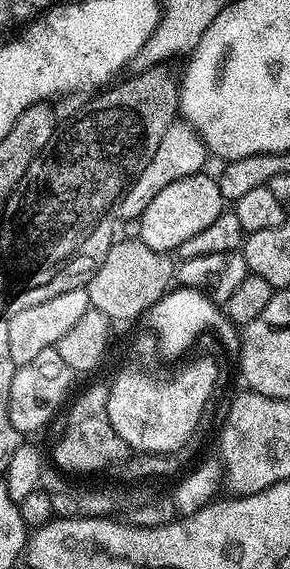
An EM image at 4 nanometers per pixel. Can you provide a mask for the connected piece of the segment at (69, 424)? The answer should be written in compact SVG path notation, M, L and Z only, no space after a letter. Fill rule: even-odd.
M104 382L94 383L87 391L78 395L74 404L69 404L66 415L66 428L62 431L62 440L54 447L54 463L66 475L94 475L97 471L117 468L126 462L132 454L132 448L112 429L108 421L108 397L110 388Z

